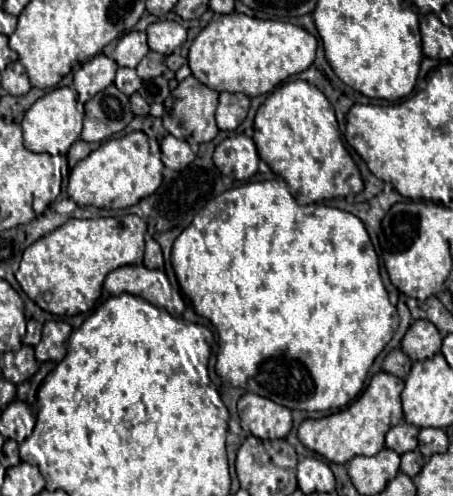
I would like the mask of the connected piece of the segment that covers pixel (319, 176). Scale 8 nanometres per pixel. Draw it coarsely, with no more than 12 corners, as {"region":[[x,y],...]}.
{"region":[[286,82],[254,118],[298,204],[364,190],[332,104]]}

